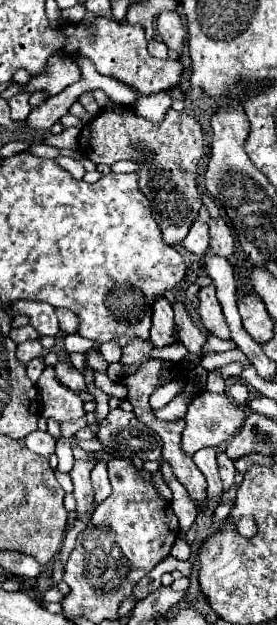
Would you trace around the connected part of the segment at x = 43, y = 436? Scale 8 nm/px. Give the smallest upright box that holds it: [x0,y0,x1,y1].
[26,431,56,457]

